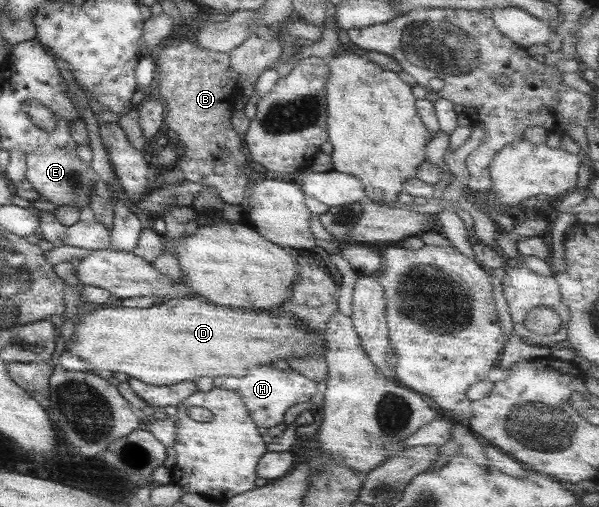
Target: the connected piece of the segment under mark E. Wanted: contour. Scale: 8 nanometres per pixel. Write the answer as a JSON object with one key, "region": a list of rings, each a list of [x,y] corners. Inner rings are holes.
{"region":[[[53,149],[53,151],[31,151],[25,155],[25,180],[29,183],[31,188],[38,194],[39,199],[49,203],[53,203],[57,207],[68,205],[72,209],[81,211],[83,207],[88,207],[93,183],[98,180],[95,172],[89,167],[82,164],[74,149],[67,151],[67,149]]]}

